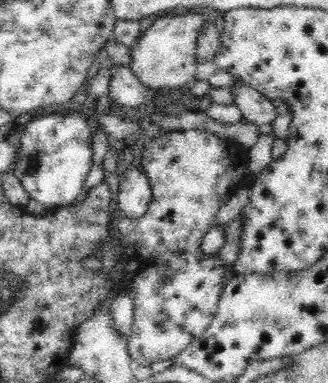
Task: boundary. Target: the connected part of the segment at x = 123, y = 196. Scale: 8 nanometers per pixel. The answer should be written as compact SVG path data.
M127 169L120 180L117 199L120 213L130 221L140 221L147 214L153 195L143 169Z

